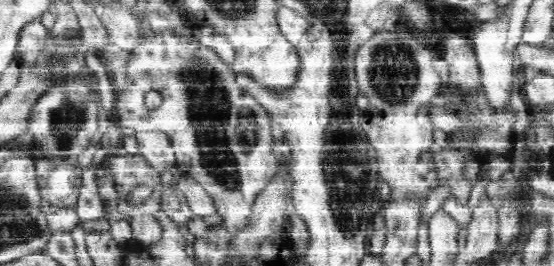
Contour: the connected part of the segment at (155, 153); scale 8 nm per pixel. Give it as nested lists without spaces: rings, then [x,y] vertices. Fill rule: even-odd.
[[[137,131],[135,137],[139,141],[139,151],[157,171],[175,163],[175,151],[163,131]]]

